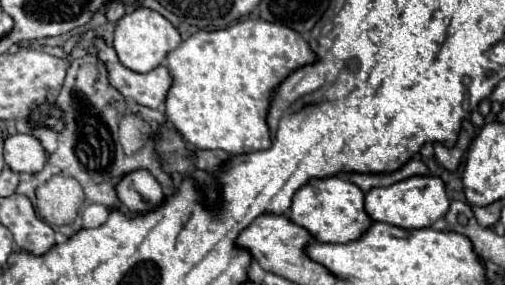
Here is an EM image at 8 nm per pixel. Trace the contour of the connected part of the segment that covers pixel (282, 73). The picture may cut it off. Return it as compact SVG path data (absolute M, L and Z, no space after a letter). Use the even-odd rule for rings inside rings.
M246 18L246 20L240 20L236 26L228 26L228 28L222 28L222 30L214 30L214 32L196 32L192 34L188 40L184 40L176 50L172 50L168 56L166 56L166 66L172 74L172 88L168 90L168 96L166 96L166 120L182 134L182 138L192 144L194 148L198 150L224 150L232 156L240 156L240 154L252 154L252 152L258 152L258 150L268 150L270 148L270 128L266 124L266 116L268 116L268 108L270 108L270 100L272 100L272 94L274 90L298 68L302 66L308 66L308 64L314 64L316 62L316 54L312 52L312 48L308 46L308 42L298 34L294 32L292 28L286 28L284 24L272 24L272 22L266 22L266 20L260 20L260 18Z

